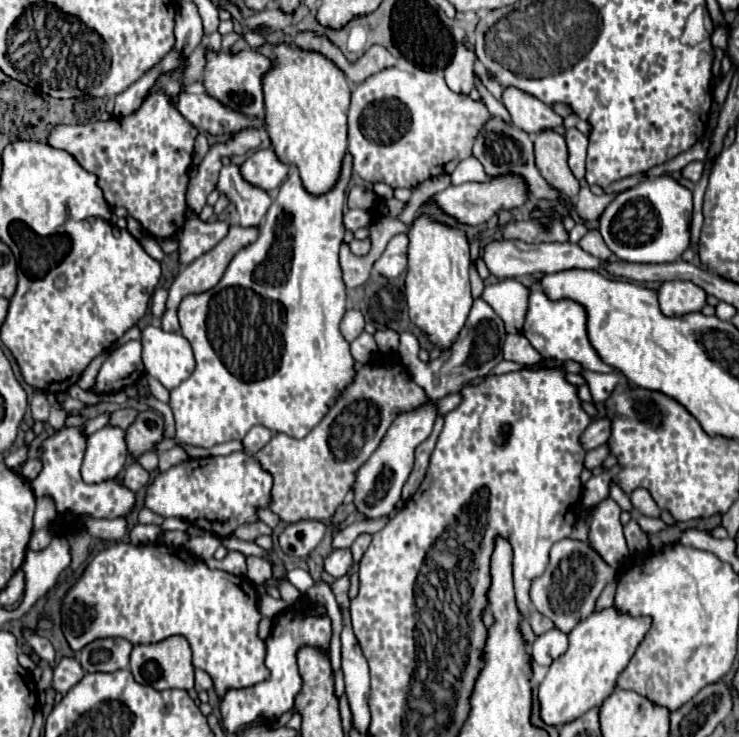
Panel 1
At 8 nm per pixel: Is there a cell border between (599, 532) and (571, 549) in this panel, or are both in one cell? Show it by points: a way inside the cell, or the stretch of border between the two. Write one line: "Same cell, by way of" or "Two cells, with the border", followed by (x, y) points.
Two cells, with the border (587, 541), (602, 557), (602, 560), (618, 572)

